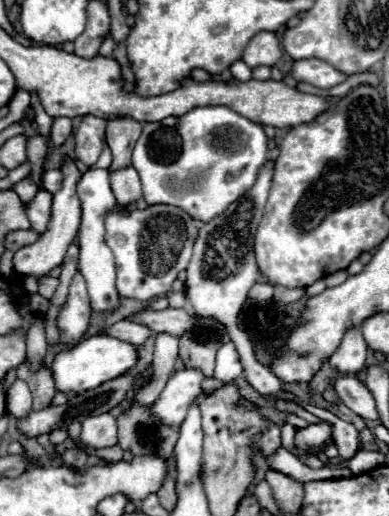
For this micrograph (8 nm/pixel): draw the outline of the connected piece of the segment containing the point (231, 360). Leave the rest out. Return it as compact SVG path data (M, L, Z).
M227 342L217 350L217 364L215 364L213 378L221 380L221 382L231 382L239 376L243 376L243 366L239 362L239 354L235 350L235 344Z

